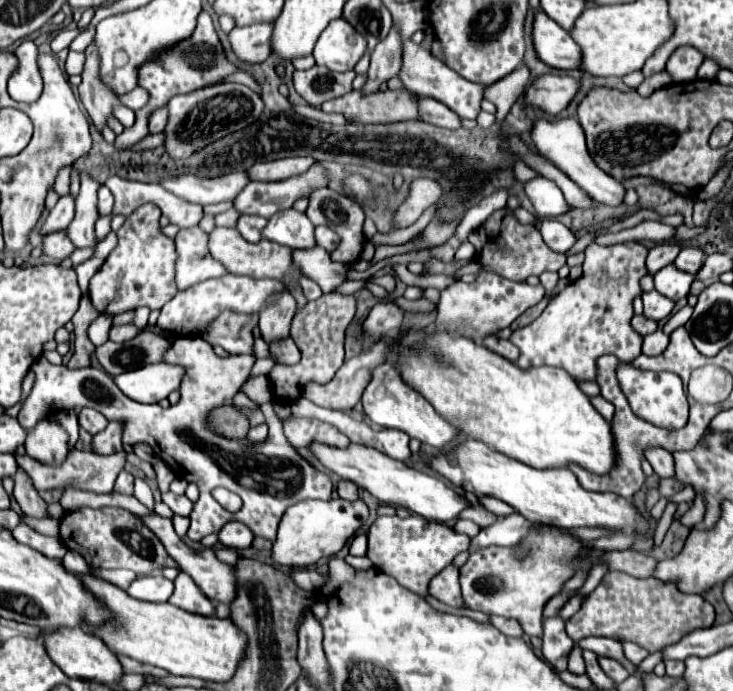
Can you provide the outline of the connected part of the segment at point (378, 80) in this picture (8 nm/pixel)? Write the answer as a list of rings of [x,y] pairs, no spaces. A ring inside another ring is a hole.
[[[396,29],[390,31],[390,35],[378,43],[378,47],[372,51],[370,57],[370,69],[368,69],[368,79],[362,87],[362,93],[374,93],[382,83],[398,75],[402,63],[402,43],[400,35]]]

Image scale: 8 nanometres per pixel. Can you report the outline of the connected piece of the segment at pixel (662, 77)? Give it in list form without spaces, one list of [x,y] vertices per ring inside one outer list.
[[[664,69],[664,71],[654,73],[648,79],[644,79],[644,83],[638,87],[638,91],[640,91],[640,95],[652,95],[654,91],[658,91],[658,89],[670,85],[670,83],[672,83],[672,75]]]

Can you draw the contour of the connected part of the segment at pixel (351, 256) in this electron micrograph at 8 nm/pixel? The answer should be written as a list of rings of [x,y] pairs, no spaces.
[[[316,189],[310,195],[306,215],[314,225],[332,223],[342,243],[334,251],[334,261],[354,263],[362,251],[362,207],[334,189]]]

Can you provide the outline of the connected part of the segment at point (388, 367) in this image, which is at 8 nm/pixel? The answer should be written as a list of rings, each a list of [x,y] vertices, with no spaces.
[[[384,363],[384,365],[372,369],[370,383],[366,385],[366,391],[362,393],[362,407],[364,407],[364,415],[372,423],[406,431],[410,437],[414,437],[422,443],[428,443],[432,447],[438,447],[438,449],[448,447],[448,443],[460,433],[446,419],[442,419],[442,415],[438,415],[434,411],[434,407],[418,391],[414,391],[400,379],[400,375],[392,363]]]

